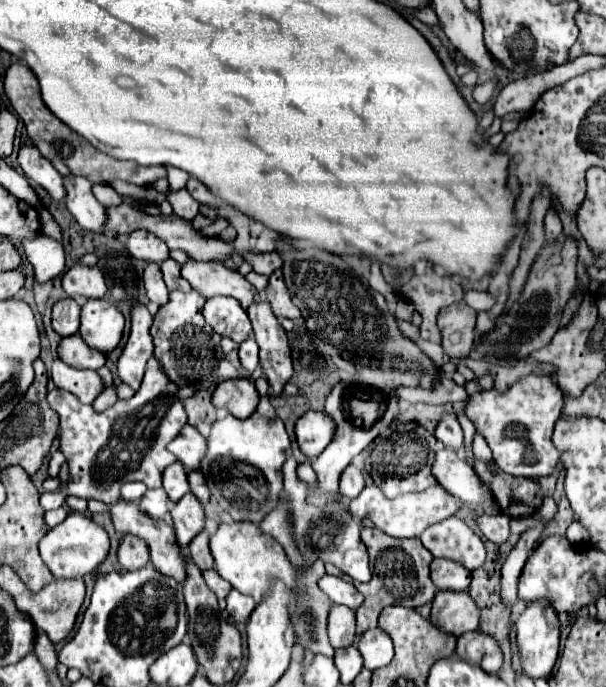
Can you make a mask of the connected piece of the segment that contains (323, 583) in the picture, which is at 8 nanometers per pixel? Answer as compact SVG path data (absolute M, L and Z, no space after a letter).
M324 575L318 585L330 597L330 601L336 603L336 605L346 605L346 607L356 611L362 605L362 601L364 601L362 593L352 583L346 583L340 577Z

